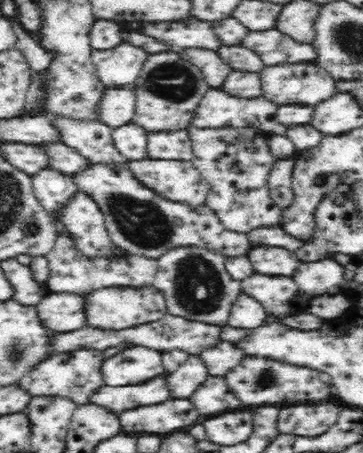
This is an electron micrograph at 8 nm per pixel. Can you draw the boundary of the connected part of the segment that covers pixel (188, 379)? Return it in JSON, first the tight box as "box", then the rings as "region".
{"box":[172,355,208,399],"region":[[[189,355],[190,359],[172,375],[172,391],[176,391],[178,399],[188,399],[208,377],[208,364],[202,357]]]}

